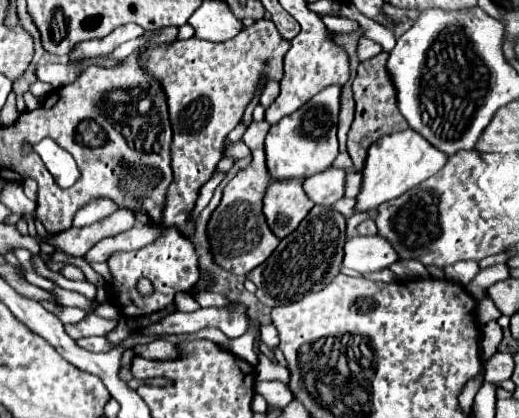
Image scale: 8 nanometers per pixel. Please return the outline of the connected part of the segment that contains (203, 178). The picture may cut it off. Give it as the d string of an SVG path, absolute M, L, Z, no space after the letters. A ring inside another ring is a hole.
M259 19L223 43L211 43L199 37L185 41L175 39L169 45L151 45L139 57L143 71L159 81L167 97L173 129L173 183L167 191L163 211L163 221L167 225L177 225L179 231L193 237L195 219L191 219L191 211L199 197L199 189L211 179L215 165L221 159L227 133L241 121L247 103L259 87L259 79L263 75L277 81L283 77L283 55L289 47L291 43L281 39L273 21Z

